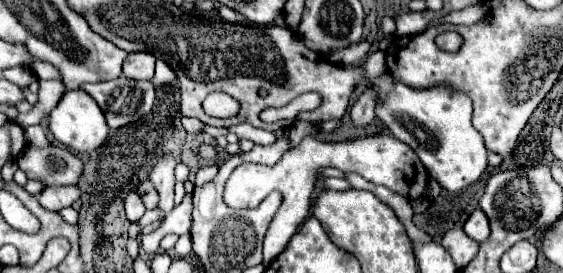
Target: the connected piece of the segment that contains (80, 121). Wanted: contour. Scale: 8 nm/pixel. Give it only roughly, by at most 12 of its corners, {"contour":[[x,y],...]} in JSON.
{"contour":[[70,90],[50,112],[50,130],[76,152],[108,138],[98,104]]}

